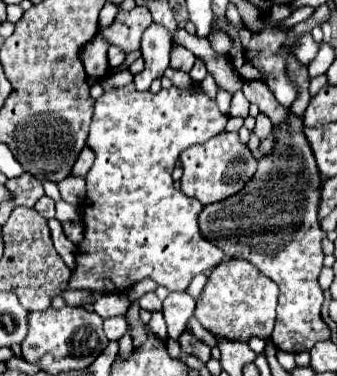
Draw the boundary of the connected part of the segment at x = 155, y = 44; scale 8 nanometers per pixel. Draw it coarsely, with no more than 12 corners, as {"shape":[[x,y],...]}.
{"shape":[[152,23],[142,35],[146,67],[134,77],[138,91],[164,75],[170,65],[172,37]]}

